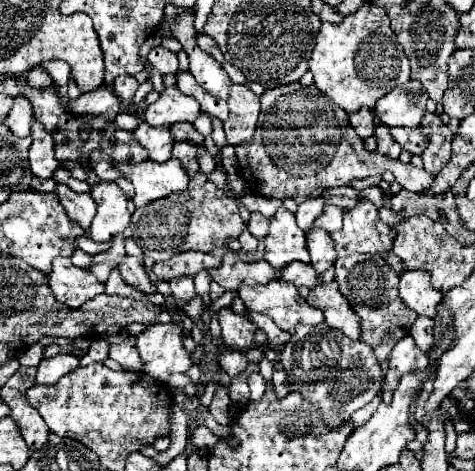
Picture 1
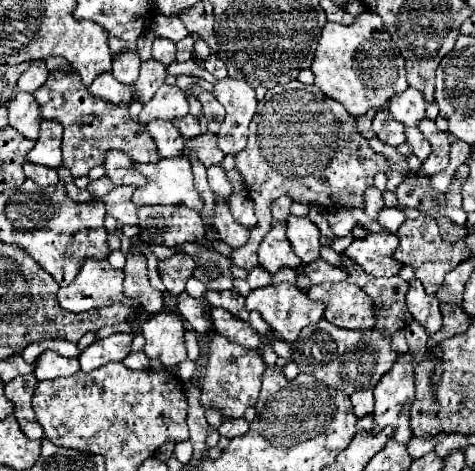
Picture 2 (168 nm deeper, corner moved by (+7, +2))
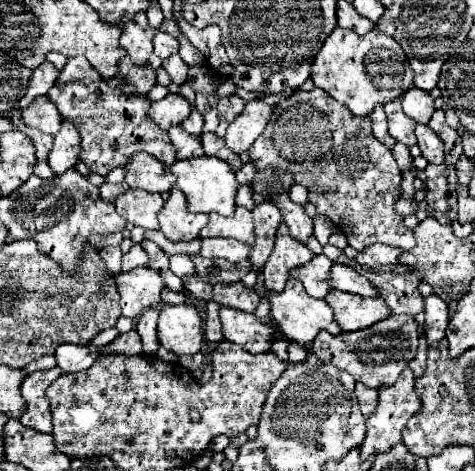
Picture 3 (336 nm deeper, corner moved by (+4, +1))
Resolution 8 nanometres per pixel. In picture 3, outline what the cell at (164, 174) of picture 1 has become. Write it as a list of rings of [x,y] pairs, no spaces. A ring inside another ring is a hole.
[[[200,156],[200,158],[186,158],[178,160],[168,168],[178,180],[176,186],[186,194],[188,198],[188,210],[190,212],[218,212],[222,216],[234,216],[236,210],[236,192],[240,188],[234,170],[216,156]]]

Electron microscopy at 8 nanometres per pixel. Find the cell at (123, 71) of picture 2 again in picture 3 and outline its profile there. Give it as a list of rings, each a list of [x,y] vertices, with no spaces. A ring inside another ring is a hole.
[[[134,20],[124,22],[122,36],[120,36],[120,46],[128,52],[128,56],[136,64],[144,64],[148,60],[148,56],[152,54],[152,36],[154,34],[156,34],[156,30],[152,30],[152,28],[142,30]]]

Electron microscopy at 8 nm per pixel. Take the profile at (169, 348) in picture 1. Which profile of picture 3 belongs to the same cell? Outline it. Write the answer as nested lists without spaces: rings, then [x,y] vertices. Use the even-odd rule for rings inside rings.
[[[192,304],[164,306],[158,320],[160,344],[176,356],[196,354],[204,346],[204,318]]]

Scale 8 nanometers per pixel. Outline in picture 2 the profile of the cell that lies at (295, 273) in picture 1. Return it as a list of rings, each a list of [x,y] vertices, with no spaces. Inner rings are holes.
[[[321,257],[309,265],[301,267],[303,275],[307,275],[311,279],[311,283],[325,283],[325,281],[345,281],[347,273],[341,271],[335,265],[329,265],[327,261],[323,261]]]

